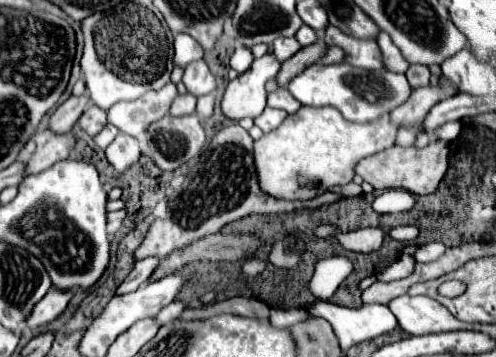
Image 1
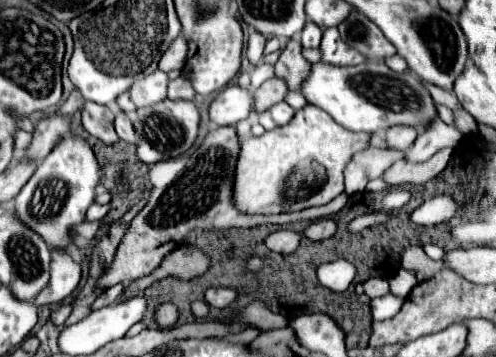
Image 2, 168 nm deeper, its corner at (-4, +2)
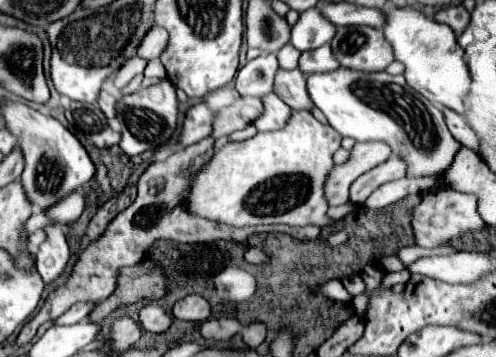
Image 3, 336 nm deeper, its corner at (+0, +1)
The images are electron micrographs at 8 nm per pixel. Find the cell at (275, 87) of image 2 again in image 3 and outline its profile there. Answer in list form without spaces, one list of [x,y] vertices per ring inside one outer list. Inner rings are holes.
[[[239,97],[231,107],[225,107],[217,113],[213,137],[221,137],[245,129],[261,113],[263,113],[263,101],[259,97]]]

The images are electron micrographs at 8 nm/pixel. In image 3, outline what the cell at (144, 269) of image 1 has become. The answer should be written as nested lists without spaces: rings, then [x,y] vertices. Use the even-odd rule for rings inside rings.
[[[75,303],[63,317],[59,317],[55,323],[57,325],[71,325],[71,323],[79,323],[83,321],[91,311],[93,311],[95,303]]]

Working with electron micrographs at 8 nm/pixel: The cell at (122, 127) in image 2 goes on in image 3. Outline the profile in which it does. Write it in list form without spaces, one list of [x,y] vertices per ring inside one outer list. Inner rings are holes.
[[[103,91],[103,93],[99,95],[99,107],[101,107],[101,111],[105,113],[107,119],[115,119],[115,117],[117,117],[115,105],[117,105],[117,99],[115,99],[111,93]]]

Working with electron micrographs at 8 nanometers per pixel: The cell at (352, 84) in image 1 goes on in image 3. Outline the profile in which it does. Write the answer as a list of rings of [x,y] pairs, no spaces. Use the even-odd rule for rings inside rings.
[[[341,67],[329,73],[311,73],[307,77],[307,91],[329,125],[343,137],[353,137],[355,141],[387,141],[393,145],[395,155],[407,161],[407,177],[445,173],[461,147],[449,133],[443,113],[411,89],[403,75]]]

